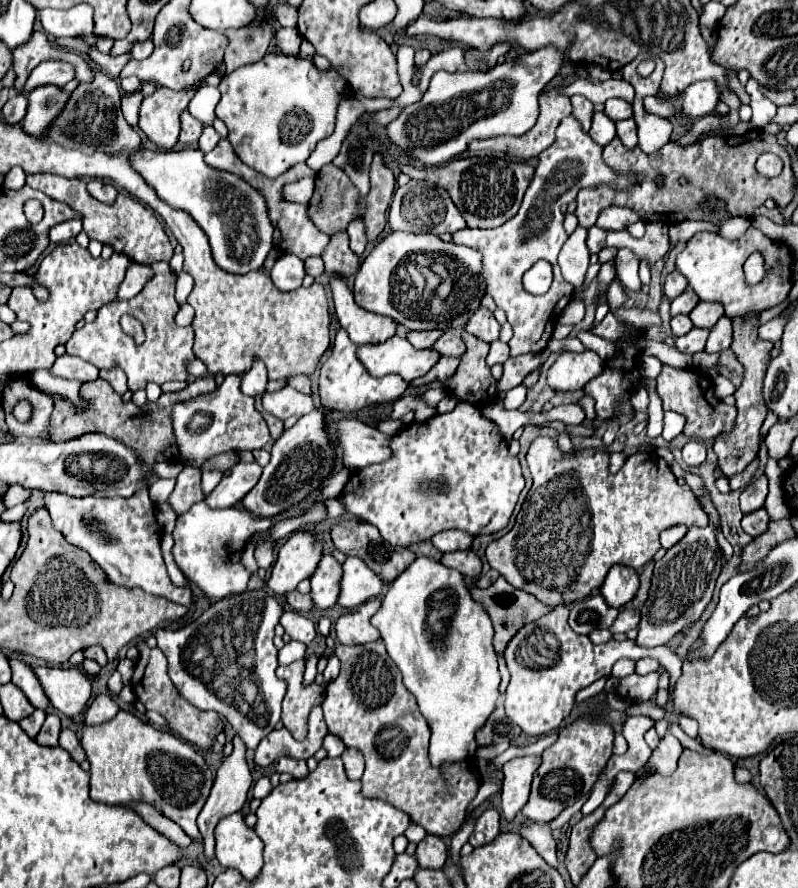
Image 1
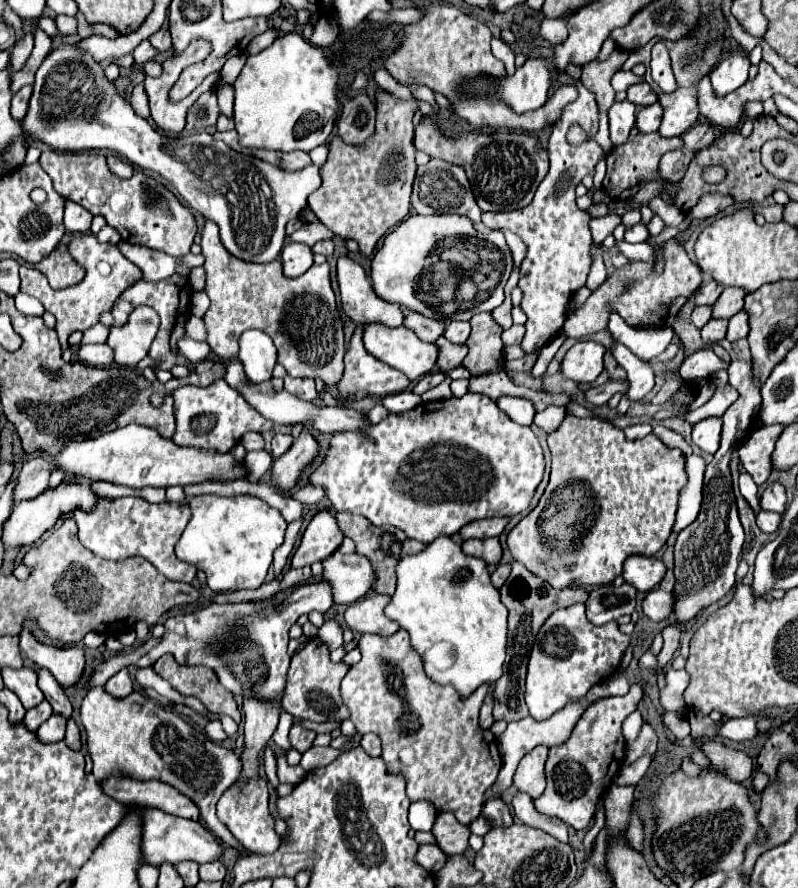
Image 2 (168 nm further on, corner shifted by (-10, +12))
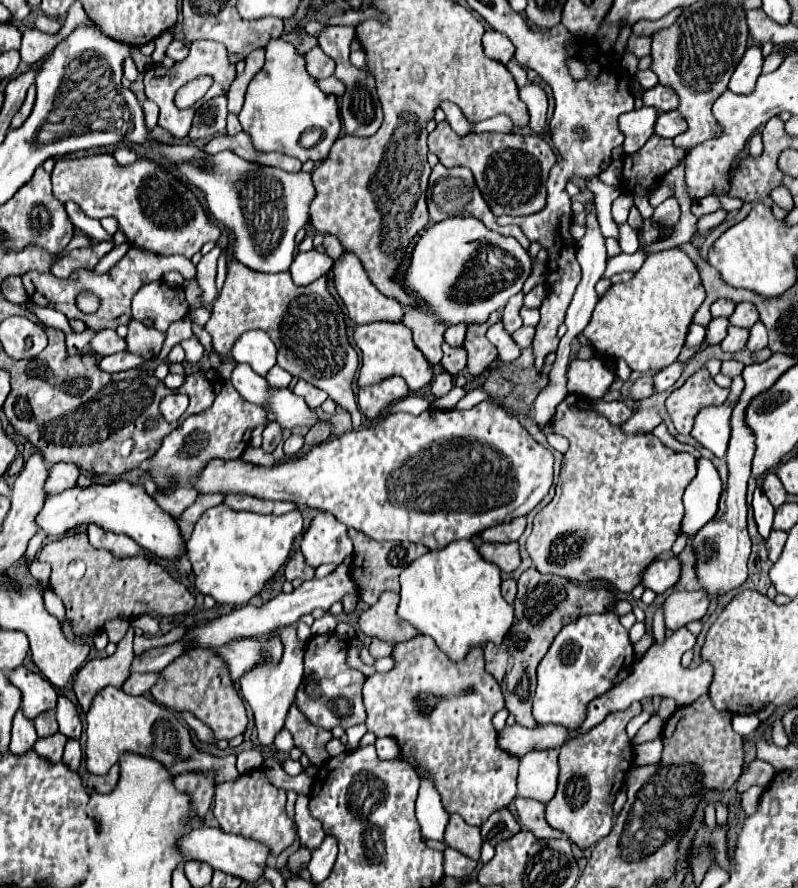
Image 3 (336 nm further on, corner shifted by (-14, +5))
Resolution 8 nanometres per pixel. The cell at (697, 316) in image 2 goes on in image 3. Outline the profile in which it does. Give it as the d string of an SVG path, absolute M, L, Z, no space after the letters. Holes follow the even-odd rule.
M713 318L707 326L707 344L721 344L725 334L727 334L727 326L729 326L729 320L727 318Z

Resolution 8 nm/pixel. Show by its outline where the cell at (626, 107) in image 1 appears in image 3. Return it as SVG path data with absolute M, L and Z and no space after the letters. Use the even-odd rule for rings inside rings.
M657 84L657 86L653 86L651 90L647 90L643 94L643 104L645 106L653 106L653 108L657 108L661 112L675 110L679 106L679 96L669 86Z

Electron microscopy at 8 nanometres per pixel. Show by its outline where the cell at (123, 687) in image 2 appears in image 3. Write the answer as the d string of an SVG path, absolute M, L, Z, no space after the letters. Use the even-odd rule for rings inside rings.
M155 672L155 674L131 674L131 678L123 684L123 690L127 694L139 696L139 694L149 692L155 686L155 682L159 682L159 672Z

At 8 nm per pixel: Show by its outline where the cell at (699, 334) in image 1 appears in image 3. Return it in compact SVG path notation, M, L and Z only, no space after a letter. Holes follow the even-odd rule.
M729 326L729 332L725 336L725 340L721 342L723 352L739 352L745 348L749 338L749 330L747 328L737 328L737 326Z

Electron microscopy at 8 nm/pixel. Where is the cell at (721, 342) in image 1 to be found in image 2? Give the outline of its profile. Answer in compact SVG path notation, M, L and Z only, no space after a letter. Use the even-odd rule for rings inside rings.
M739 311L737 315L733 315L729 319L729 327L727 327L727 335L725 339L727 341L737 341L741 337L747 337L749 333L749 323L747 323L747 313L745 311Z

